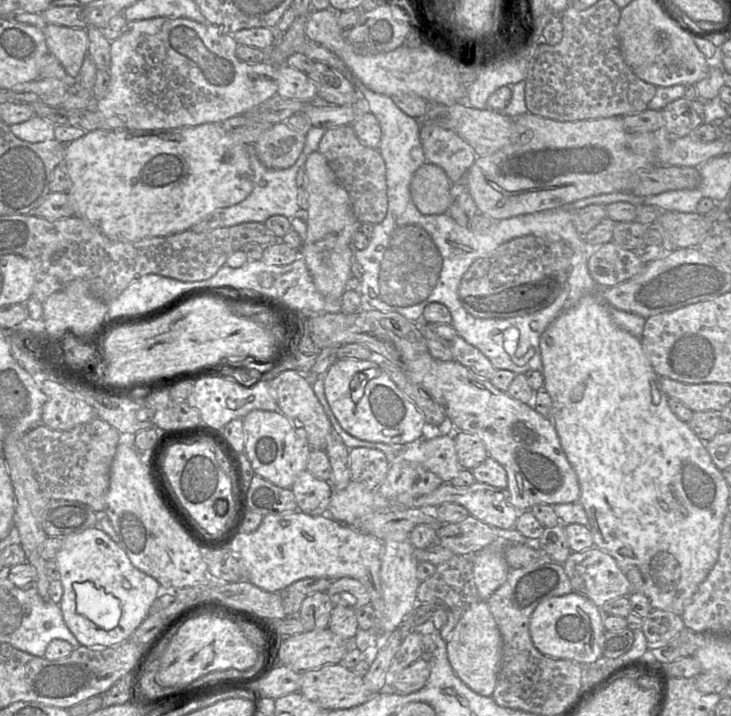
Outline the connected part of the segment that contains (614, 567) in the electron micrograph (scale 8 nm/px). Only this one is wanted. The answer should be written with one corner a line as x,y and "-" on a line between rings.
596,546
582,552
571,552
563,566
573,591
586,596
599,608
608,600
629,596
633,592
631,583
615,559

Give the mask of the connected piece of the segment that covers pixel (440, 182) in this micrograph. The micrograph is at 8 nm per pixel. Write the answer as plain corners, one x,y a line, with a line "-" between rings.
425,162
412,178
412,201
423,215
445,214
451,204
451,186
452,183
441,167

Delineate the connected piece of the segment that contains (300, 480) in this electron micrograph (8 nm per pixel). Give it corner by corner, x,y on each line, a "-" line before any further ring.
304,470
296,477
291,490
298,510
311,516
327,514
334,490
329,481
317,479

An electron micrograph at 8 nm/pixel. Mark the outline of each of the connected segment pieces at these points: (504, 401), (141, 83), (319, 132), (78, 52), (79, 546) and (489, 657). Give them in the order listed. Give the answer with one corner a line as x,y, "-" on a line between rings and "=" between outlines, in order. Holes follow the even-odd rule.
430,352
412,361
405,373
442,408
456,431
474,434
483,441
488,455
506,470
511,503
519,511
530,510
538,504
579,501
580,484
552,420
544,418
531,405
499,390
490,380
477,376
459,362
435,359
=
157,17
151,19
128,21
121,34
110,43
111,63
109,67
110,82
104,98
94,102
94,109
99,112
111,128
128,128
130,130
162,130
182,127
196,127
207,123
221,123
234,116
243,115
277,94
278,66
268,61
249,64
236,55
237,42
229,33
223,32
213,24
202,24
188,18
171,19
=
312,126
306,135
305,145
301,155
293,166
282,170
272,170
265,167
258,159
254,144
247,145
250,166
253,171
253,190
250,195
238,204
222,209
221,226
231,227
246,222
264,223
268,218
274,215
282,215
291,219
293,230
298,233
301,239
301,246
306,240
307,235
307,217
306,211
299,208
297,202
297,184
296,178
300,168
304,167
308,156
318,151
319,143
326,132
326,129
=
47,24
43,29
47,47
73,79
77,79
88,55
88,36
85,28
=
98,524
82,532
66,536
64,544
56,554
55,561
60,572
59,580
63,586
63,596
59,606
64,622
80,645
86,647
110,647
127,641
147,617
150,606
162,591
159,582
137,569
125,551
100,529
-
85,581
93,582
98,589
103,589
119,600
121,616
115,628
103,630
85,616
77,613
73,585
=
479,600
463,613
447,642
447,655
455,674
471,690
485,697
493,694
502,658
502,637
486,601

